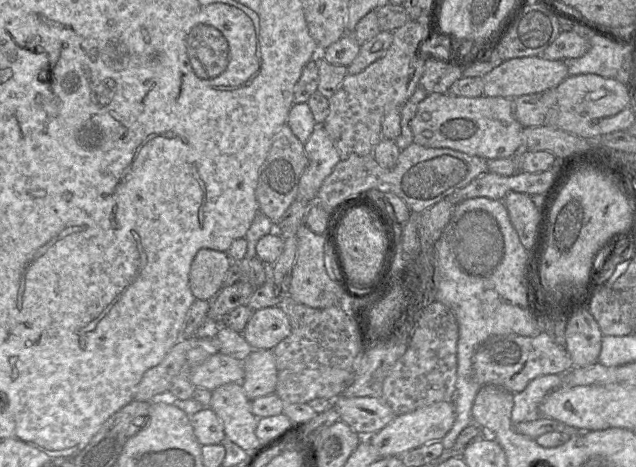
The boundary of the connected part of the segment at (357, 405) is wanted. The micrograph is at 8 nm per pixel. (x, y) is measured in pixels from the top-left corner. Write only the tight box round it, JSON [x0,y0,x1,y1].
[333,397,396,437]

